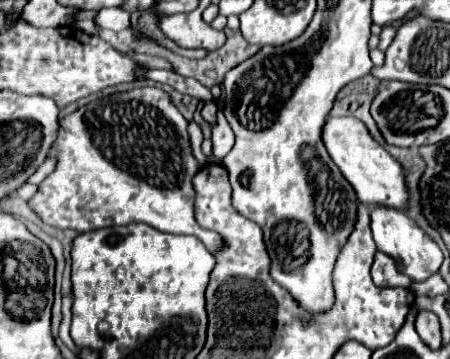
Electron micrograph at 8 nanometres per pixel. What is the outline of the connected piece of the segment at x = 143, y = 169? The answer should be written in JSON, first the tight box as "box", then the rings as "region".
{"box":[29,86,223,252],"region":[[[143,86],[89,102],[61,120],[59,140],[51,148],[51,154],[57,156],[57,168],[41,182],[39,192],[29,200],[31,208],[45,224],[71,228],[79,234],[107,226],[145,222],[161,232],[193,234],[209,252],[219,252],[223,248],[223,236],[201,228],[195,220],[193,178],[203,164],[193,156],[187,124],[171,98],[159,88]]]}

